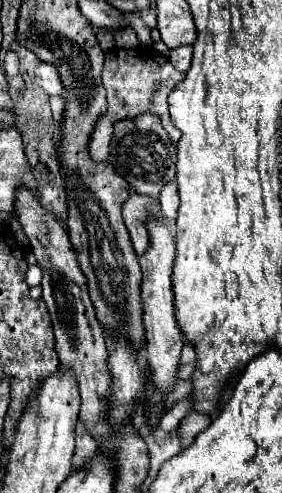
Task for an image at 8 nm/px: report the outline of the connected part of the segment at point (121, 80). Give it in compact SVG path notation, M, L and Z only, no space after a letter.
M134 47L134 49L110 49L106 51L106 61L102 69L102 83L106 89L108 111L104 117L96 121L96 129L92 129L92 141L88 143L88 153L92 153L92 161L108 159L108 141L112 139L112 123L120 119L136 119L142 113L154 113L160 117L162 127L168 131L170 141L178 143L180 131L172 125L168 115L168 95L176 87L176 83L184 81L184 73L174 69L168 57L160 55L154 47Z

